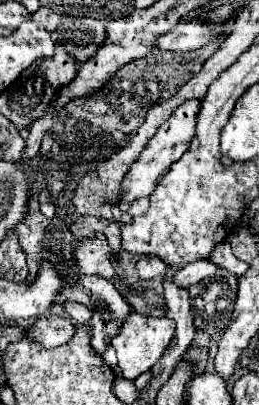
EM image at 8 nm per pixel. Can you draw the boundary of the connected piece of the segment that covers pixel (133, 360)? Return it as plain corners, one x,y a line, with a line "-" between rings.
137,312
129,314
129,318
123,324
123,330
111,340
119,358
121,376
125,380
135,380
143,372
151,370
165,352
165,348
169,346
169,342
173,340
173,334
175,334
175,322
171,318
145,318

